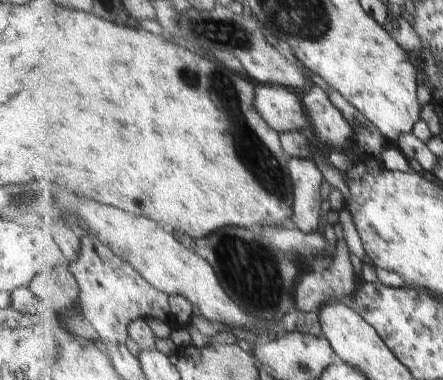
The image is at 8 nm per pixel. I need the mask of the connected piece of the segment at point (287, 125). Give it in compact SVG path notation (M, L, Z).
M255 84L256 112L277 133L299 131L309 124L310 119L304 110L301 96L281 85Z

